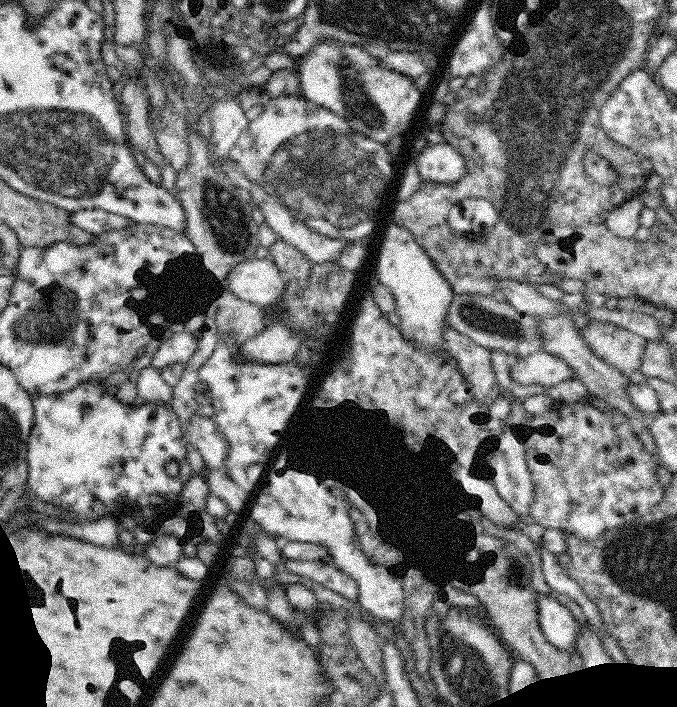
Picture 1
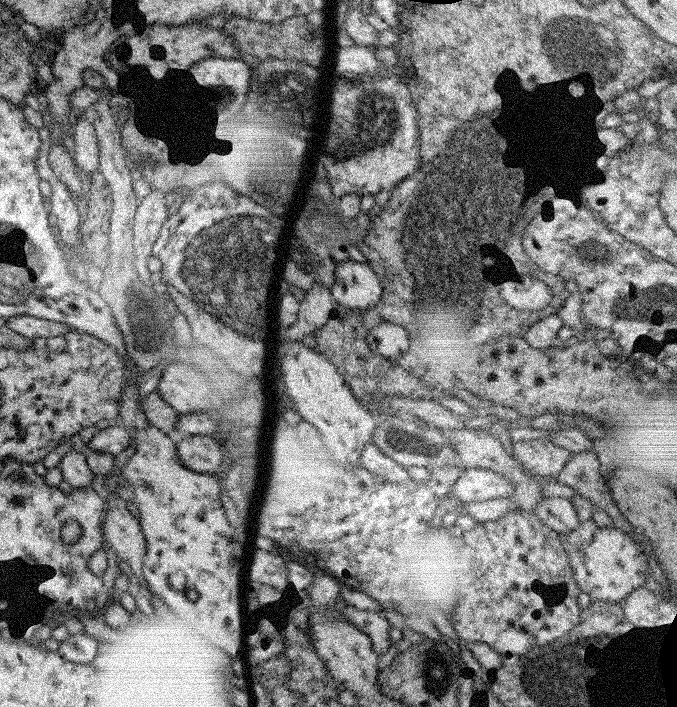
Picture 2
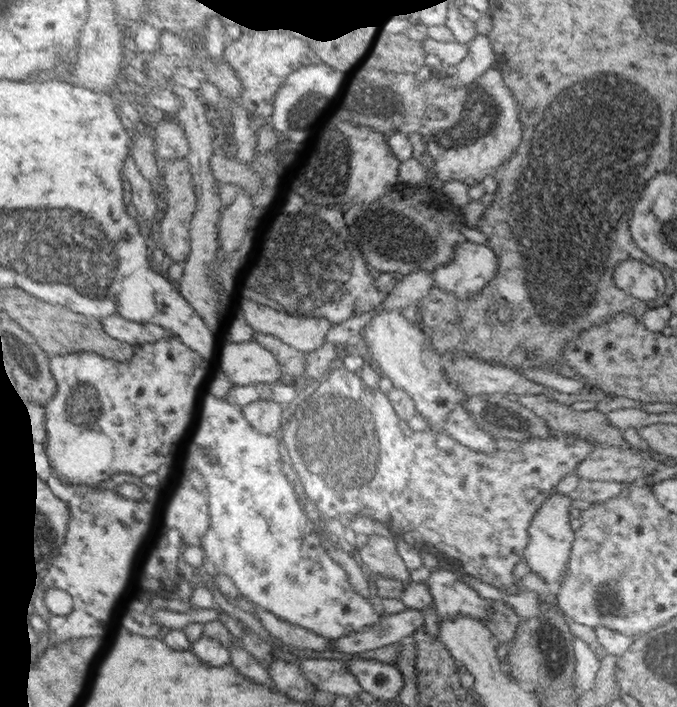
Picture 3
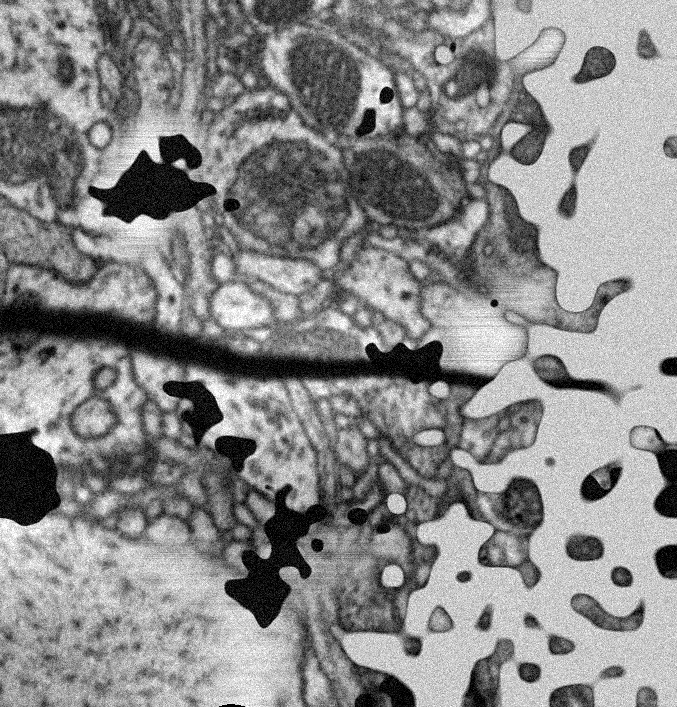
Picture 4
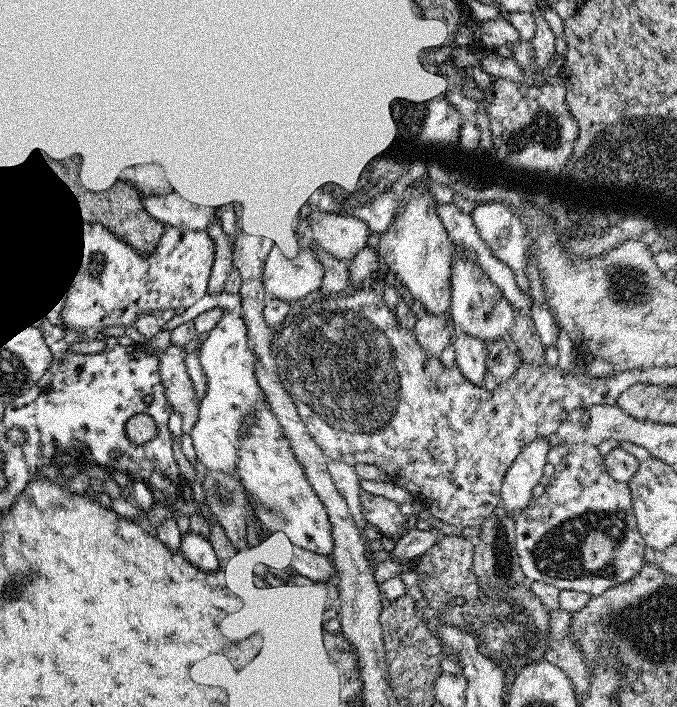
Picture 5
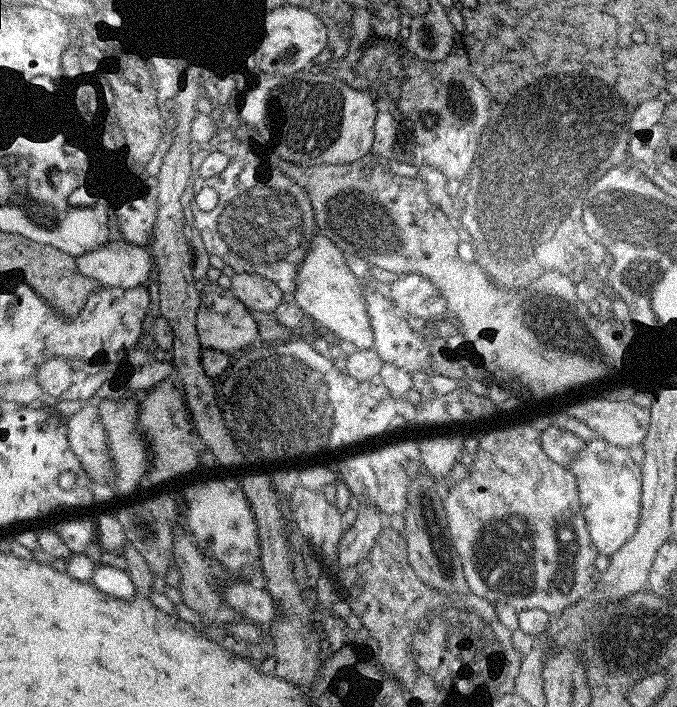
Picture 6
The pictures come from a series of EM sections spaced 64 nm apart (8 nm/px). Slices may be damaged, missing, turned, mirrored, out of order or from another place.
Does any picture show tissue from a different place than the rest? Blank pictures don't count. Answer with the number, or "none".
none

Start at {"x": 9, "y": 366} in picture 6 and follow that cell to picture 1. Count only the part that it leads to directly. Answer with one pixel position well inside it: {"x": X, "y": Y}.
{"x": 76, "y": 313}

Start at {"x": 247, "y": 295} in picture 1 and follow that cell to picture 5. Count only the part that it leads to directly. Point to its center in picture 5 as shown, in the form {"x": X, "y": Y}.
{"x": 287, "y": 273}

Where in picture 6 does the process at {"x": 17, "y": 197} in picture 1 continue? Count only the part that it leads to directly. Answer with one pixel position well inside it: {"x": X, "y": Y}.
{"x": 54, "y": 275}

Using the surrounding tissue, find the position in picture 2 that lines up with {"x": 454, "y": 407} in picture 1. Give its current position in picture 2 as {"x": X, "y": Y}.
{"x": 387, "y": 531}

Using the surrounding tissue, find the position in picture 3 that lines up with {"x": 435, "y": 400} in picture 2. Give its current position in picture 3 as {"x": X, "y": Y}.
{"x": 548, "y": 380}

